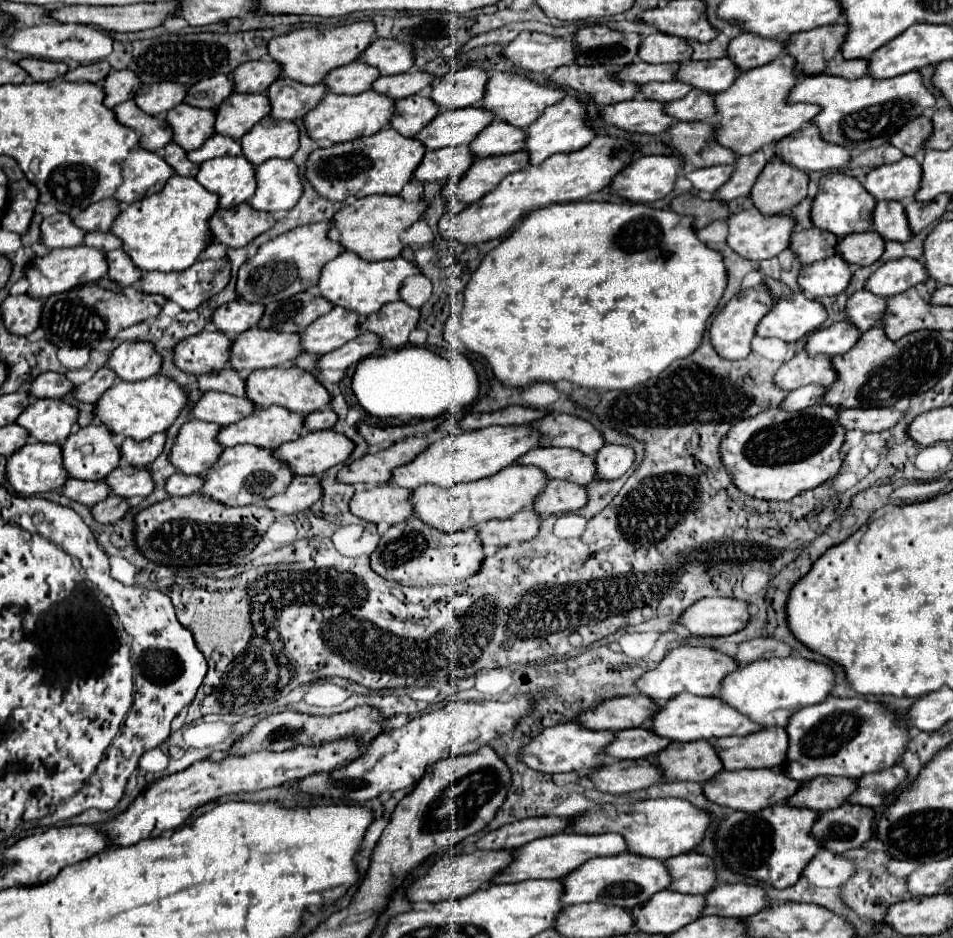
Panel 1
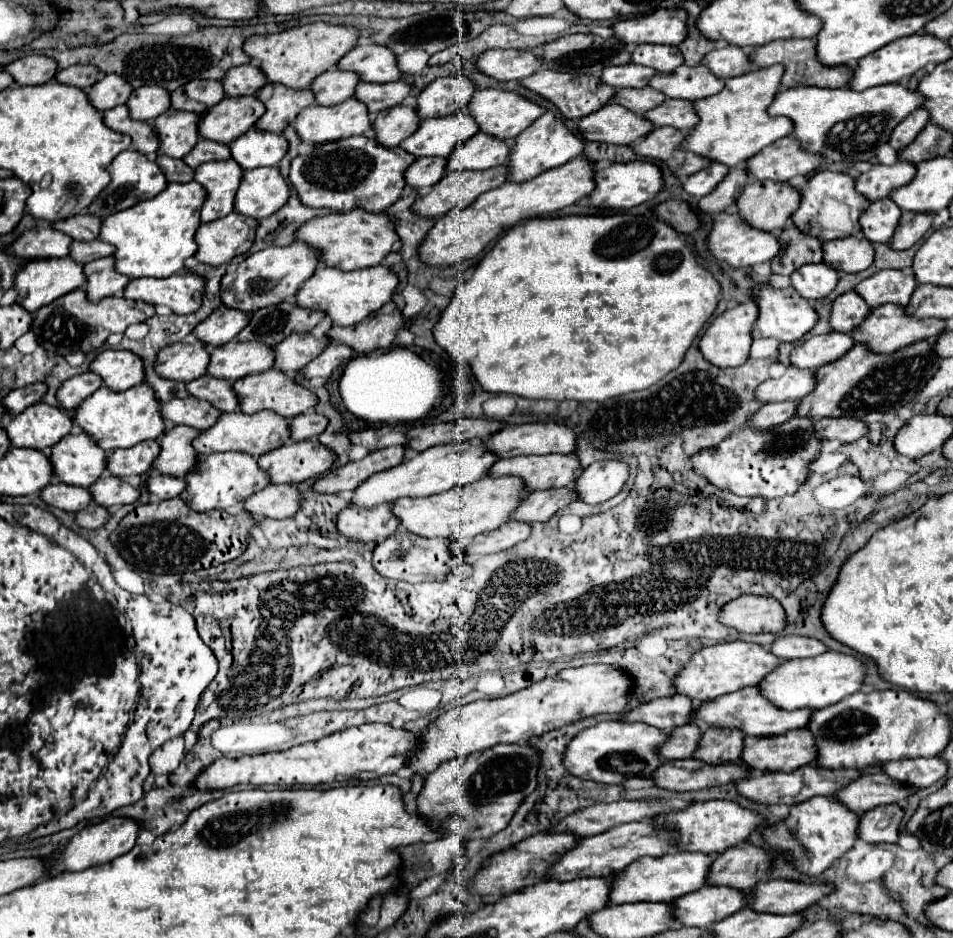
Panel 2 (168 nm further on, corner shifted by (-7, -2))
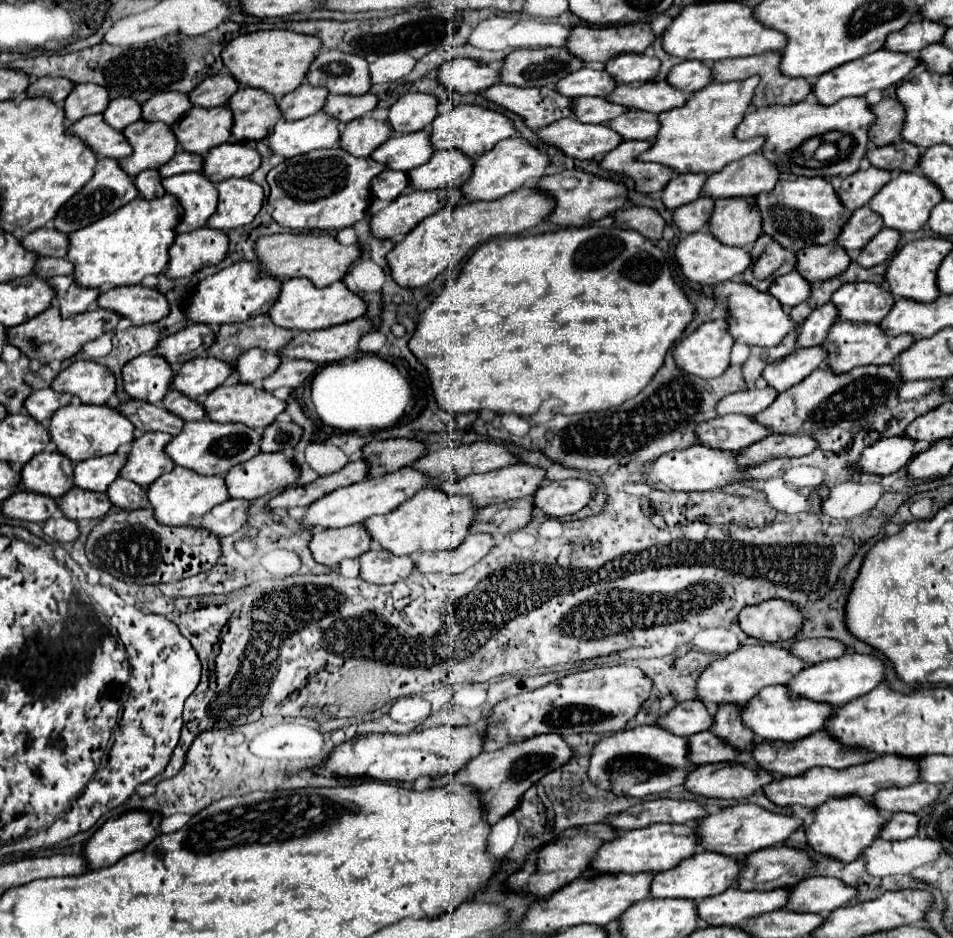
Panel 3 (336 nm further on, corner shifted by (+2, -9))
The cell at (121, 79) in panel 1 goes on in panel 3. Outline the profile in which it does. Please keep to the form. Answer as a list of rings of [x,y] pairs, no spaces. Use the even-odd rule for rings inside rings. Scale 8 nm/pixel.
[[[79,84],[65,98],[65,104],[63,104],[65,120],[67,124],[73,124],[87,114],[103,112],[107,104],[109,104],[109,94],[105,88],[97,84]]]

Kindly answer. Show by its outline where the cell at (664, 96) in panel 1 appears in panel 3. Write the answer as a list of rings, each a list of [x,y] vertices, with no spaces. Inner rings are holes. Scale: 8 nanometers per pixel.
[[[573,98],[573,116],[575,120],[581,120],[585,124],[607,124],[615,116],[621,116],[627,112],[625,106],[613,104],[607,98]]]

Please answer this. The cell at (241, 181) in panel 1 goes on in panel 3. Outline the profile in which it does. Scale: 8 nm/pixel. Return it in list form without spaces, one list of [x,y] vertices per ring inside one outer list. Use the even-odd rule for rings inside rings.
[[[201,172],[165,178],[163,188],[183,206],[183,220],[175,228],[177,234],[203,228],[217,208],[217,188]]]

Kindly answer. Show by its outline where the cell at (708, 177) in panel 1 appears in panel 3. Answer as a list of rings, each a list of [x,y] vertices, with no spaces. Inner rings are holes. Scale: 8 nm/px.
[[[679,174],[679,176],[673,176],[665,190],[663,190],[663,204],[669,208],[669,210],[675,210],[683,204],[689,204],[693,200],[697,200],[701,196],[701,188],[707,180],[707,174]]]

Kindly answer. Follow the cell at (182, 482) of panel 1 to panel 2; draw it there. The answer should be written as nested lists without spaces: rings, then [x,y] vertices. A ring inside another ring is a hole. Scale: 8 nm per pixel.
[[[154,471],[148,481],[148,489],[158,499],[172,499],[172,497],[178,497],[182,493],[182,489],[186,489],[186,481],[182,481],[180,477],[176,479],[176,477]]]

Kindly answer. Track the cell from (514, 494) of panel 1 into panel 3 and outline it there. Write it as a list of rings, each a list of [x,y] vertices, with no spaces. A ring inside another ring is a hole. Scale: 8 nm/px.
[[[423,488],[413,498],[399,504],[393,512],[383,516],[371,516],[369,520],[361,522],[365,532],[369,532],[371,540],[377,542],[381,548],[395,556],[411,556],[417,552],[441,552],[457,548],[469,532],[477,508],[469,504],[469,498],[459,496],[453,498],[439,488]]]

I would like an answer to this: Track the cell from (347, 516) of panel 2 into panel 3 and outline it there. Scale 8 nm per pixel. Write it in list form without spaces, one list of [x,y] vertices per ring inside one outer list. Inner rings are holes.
[[[361,524],[337,530],[315,530],[309,550],[315,562],[325,566],[337,566],[345,558],[357,558],[371,548],[369,534]]]

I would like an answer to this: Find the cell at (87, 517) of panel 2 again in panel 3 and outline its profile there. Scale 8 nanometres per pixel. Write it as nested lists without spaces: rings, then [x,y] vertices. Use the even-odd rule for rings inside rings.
[[[53,516],[49,520],[43,522],[43,532],[59,542],[59,544],[65,544],[65,542],[73,542],[77,536],[79,536],[79,528],[73,520],[65,518],[65,516]]]

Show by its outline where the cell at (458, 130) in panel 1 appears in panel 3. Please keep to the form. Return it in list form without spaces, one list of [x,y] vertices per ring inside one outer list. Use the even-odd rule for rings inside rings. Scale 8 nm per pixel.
[[[425,128],[413,134],[391,136],[379,148],[373,150],[371,158],[379,164],[385,164],[385,168],[389,170],[407,172],[425,164],[433,156],[433,152],[435,150],[429,142],[429,128]]]

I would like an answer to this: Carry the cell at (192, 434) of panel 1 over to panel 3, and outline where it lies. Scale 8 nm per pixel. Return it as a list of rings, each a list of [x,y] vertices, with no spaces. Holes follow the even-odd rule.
[[[149,432],[135,438],[131,450],[127,452],[125,468],[121,468],[119,476],[147,488],[147,484],[153,484],[153,480],[157,480],[161,474],[171,472],[175,464],[163,452],[169,440],[171,436],[165,432]]]

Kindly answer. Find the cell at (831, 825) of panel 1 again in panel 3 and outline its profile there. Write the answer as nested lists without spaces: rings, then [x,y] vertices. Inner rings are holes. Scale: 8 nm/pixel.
[[[893,814],[893,818],[883,826],[881,838],[885,840],[907,840],[917,834],[921,818],[917,814]]]

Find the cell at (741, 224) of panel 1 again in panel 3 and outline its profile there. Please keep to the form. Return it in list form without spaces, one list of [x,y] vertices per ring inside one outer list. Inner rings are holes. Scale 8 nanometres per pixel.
[[[699,230],[695,234],[683,236],[675,248],[675,256],[677,256],[677,262],[681,266],[683,276],[691,282],[701,284],[701,286],[713,286],[715,282],[731,280],[735,274],[745,272],[745,268],[751,264],[751,256],[747,250],[731,248],[731,246],[717,242],[707,230]]]

